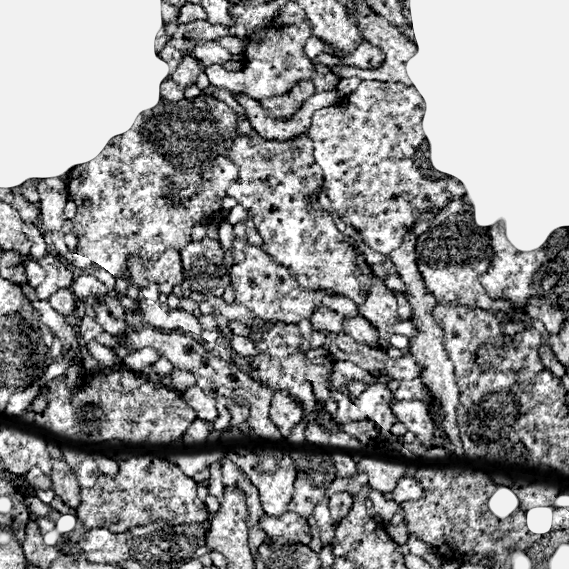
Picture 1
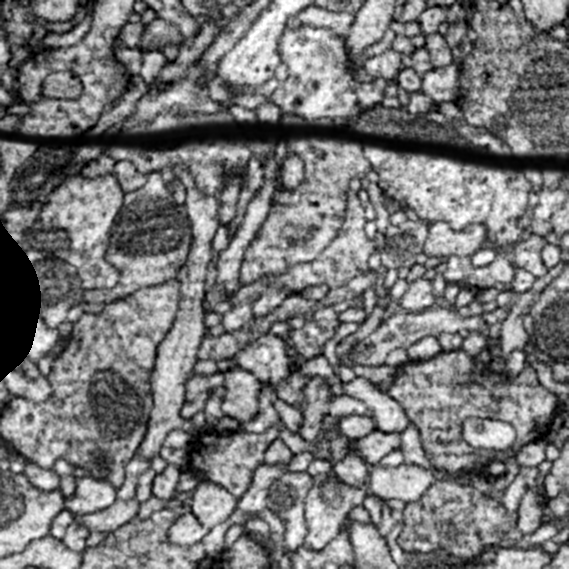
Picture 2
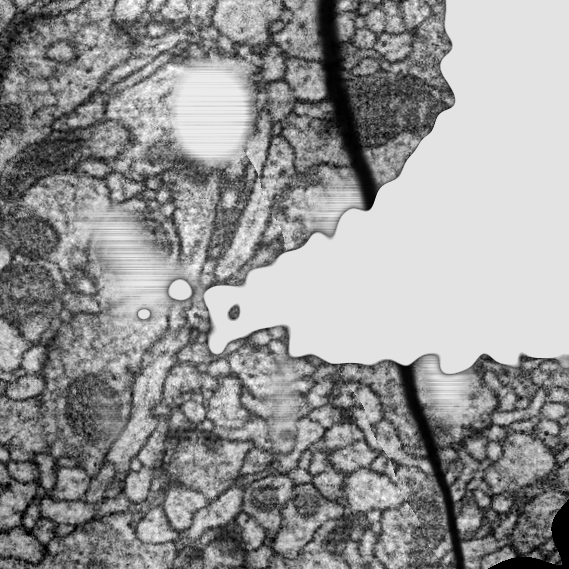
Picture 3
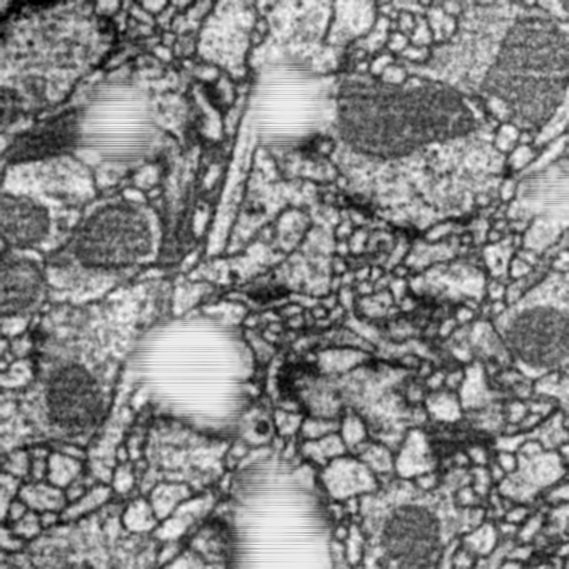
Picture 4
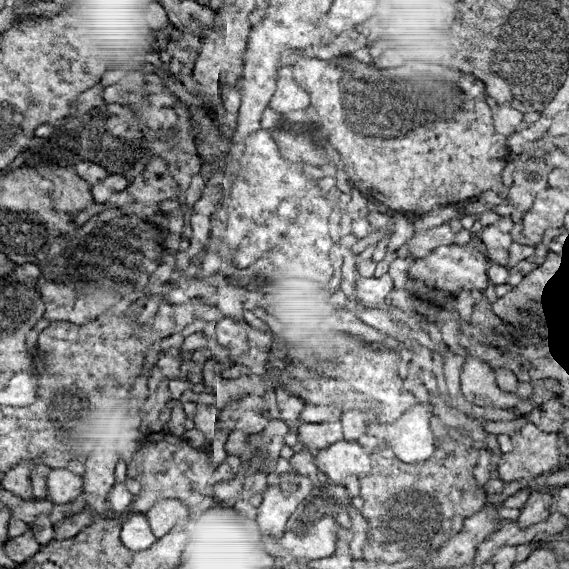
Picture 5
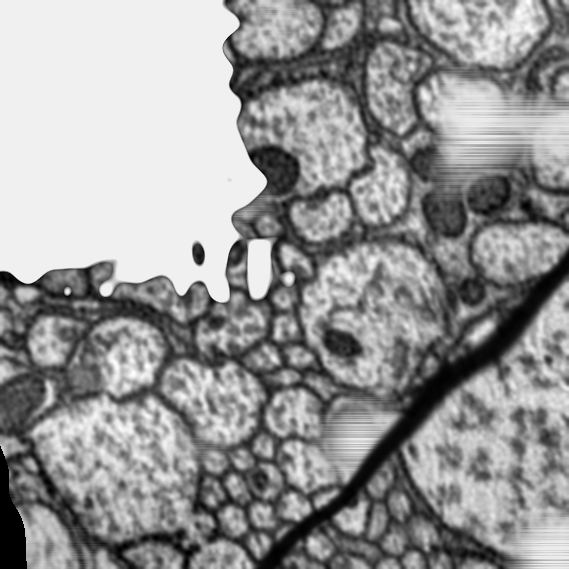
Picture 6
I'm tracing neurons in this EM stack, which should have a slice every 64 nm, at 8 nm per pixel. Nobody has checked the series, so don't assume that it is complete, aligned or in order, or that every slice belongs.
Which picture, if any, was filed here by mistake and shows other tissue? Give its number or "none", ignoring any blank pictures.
6

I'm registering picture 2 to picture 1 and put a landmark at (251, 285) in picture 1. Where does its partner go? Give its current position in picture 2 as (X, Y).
(355, 257)

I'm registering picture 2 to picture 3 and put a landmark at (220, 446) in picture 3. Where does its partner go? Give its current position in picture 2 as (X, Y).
(242, 443)

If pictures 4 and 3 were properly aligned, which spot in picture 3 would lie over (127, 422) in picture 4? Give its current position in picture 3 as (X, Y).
(142, 433)

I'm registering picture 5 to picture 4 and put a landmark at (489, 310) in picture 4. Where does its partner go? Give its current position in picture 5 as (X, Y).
(490, 294)

